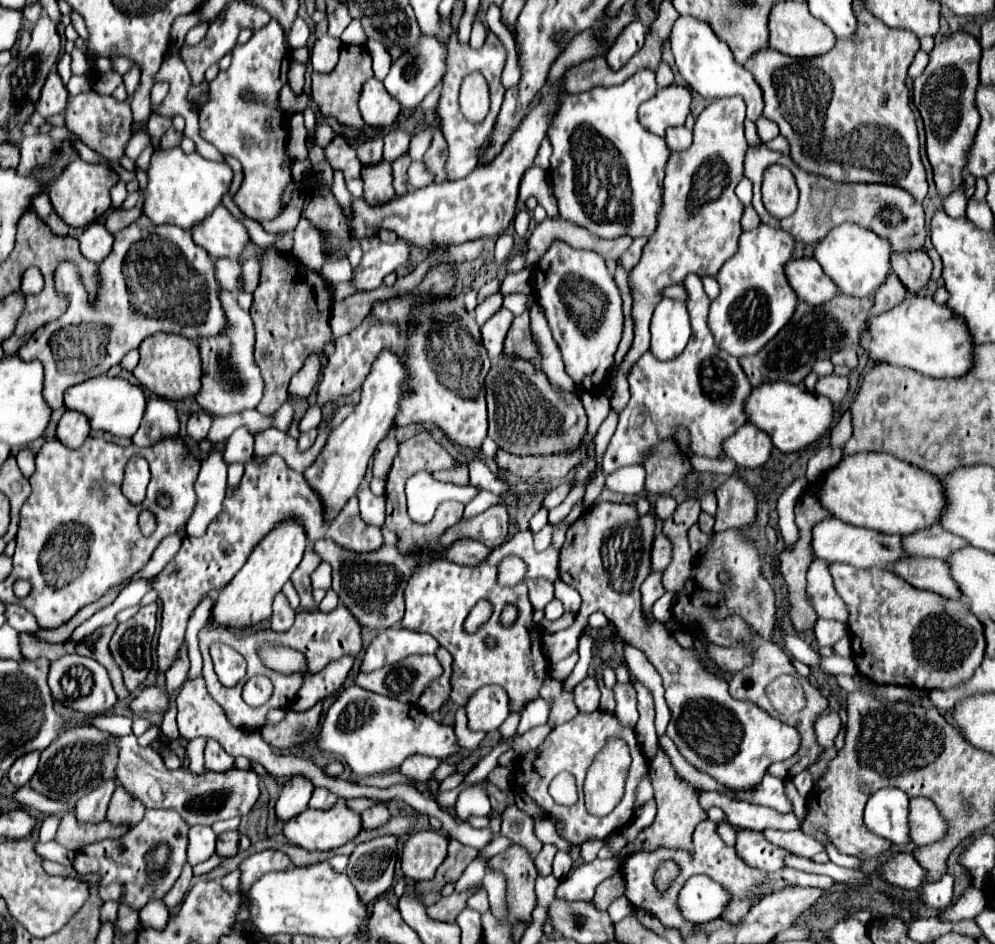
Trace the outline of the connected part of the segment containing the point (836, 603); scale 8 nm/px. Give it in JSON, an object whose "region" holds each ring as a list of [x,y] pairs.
{"region":[[[816,558],[808,570],[808,594],[810,594],[812,606],[816,608],[820,618],[838,620],[846,626],[846,620],[848,620],[846,604],[842,602],[838,592],[834,592],[832,582],[834,580],[830,576],[830,562]]]}

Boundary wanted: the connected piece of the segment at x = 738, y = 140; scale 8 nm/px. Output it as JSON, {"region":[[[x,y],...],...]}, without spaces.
{"region":[[[740,96],[734,98],[722,98],[722,100],[714,100],[708,108],[704,108],[704,112],[698,116],[696,124],[694,124],[694,142],[690,148],[682,150],[682,152],[672,152],[668,168],[666,168],[666,178],[664,178],[664,206],[658,214],[658,230],[654,232],[654,236],[650,238],[650,242],[644,246],[642,258],[640,262],[630,270],[628,274],[628,288],[630,288],[630,296],[632,296],[632,320],[634,320],[634,344],[628,352],[628,356],[624,358],[616,380],[614,380],[614,396],[610,400],[610,406],[620,412],[630,398],[628,392],[628,366],[632,362],[636,362],[638,356],[642,356],[642,352],[646,352],[650,348],[650,316],[658,304],[658,300],[662,300],[662,290],[666,286],[672,284],[682,284],[682,280],[688,274],[698,274],[702,276],[716,276],[718,270],[722,268],[722,264],[734,256],[734,252],[738,252],[738,238],[742,234],[740,228],[740,218],[744,212],[742,202],[738,200],[738,196],[734,194],[736,184],[744,178],[744,154],[748,148],[748,142],[744,138],[744,100]]]}

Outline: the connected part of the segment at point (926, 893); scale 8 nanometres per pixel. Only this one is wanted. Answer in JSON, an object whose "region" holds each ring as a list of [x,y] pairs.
{"region":[[[946,874],[942,876],[942,880],[938,882],[932,882],[932,884],[926,884],[918,896],[918,900],[932,908],[932,910],[942,910],[946,908],[950,902],[952,902],[952,884],[954,884],[954,876],[952,874]]]}

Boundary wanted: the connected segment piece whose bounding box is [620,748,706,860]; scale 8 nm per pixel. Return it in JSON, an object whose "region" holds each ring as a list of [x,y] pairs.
{"region":[[[658,748],[654,760],[650,762],[650,776],[652,776],[652,784],[654,784],[654,790],[656,790],[658,816],[656,816],[656,820],[648,828],[644,828],[640,832],[640,836],[632,844],[626,844],[624,846],[624,850],[620,854],[620,860],[624,860],[636,848],[656,850],[658,846],[666,846],[666,848],[684,848],[684,850],[688,850],[690,848],[690,838],[692,838],[692,832],[694,832],[696,824],[702,822],[704,816],[706,816],[706,810],[698,802],[700,788],[694,786],[694,784],[690,784],[688,780],[684,780],[674,770],[668,754],[662,748]]]}

